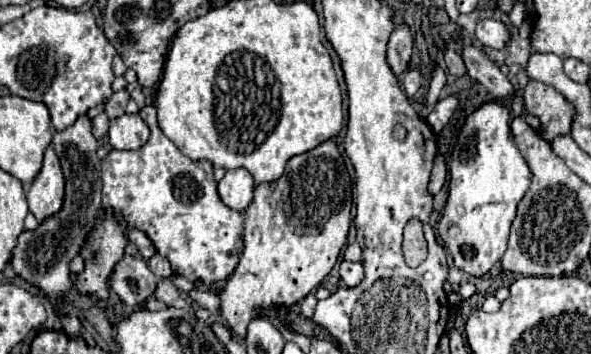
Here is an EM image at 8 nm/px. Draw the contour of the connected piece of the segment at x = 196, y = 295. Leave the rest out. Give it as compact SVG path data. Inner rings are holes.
M192 290L188 295L201 307L206 308L211 314L219 311L220 299L216 293L209 293L202 290Z

